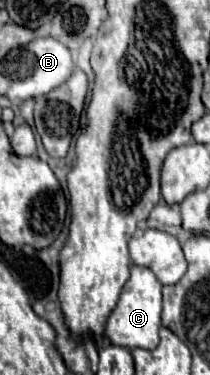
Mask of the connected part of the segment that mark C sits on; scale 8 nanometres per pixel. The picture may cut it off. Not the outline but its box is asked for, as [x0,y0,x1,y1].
[105,266,161,350]

